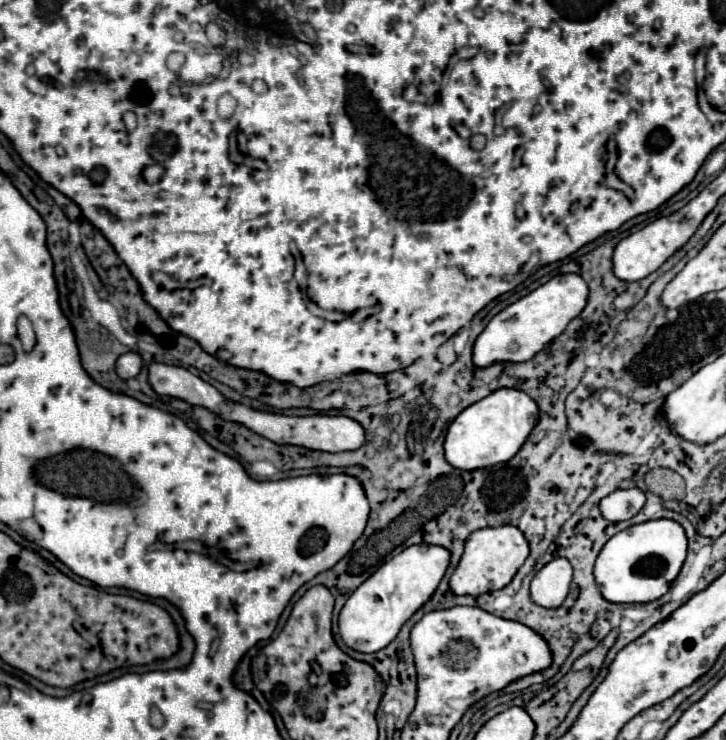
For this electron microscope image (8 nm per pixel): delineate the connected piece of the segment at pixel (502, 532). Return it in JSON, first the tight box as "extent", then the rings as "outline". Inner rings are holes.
{"extent":[450,526,530,596],"outline":[[[496,526],[496,528],[476,530],[466,538],[466,546],[464,546],[460,564],[450,578],[450,588],[458,596],[460,594],[480,596],[484,592],[500,590],[510,584],[510,580],[514,578],[518,568],[528,558],[528,552],[530,550],[528,550],[528,542],[526,542],[524,534],[514,526]]]}

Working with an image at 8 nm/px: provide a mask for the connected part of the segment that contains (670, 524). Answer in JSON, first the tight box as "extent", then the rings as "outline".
{"extent":[594,518,688,602],"outline":[[[670,518],[648,520],[612,536],[600,550],[594,576],[600,594],[610,602],[652,602],[664,596],[686,560],[688,538],[680,522]]]}

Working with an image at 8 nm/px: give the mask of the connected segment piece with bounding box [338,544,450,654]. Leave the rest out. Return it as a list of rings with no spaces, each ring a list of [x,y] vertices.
[[[416,544],[402,550],[398,556],[382,564],[368,580],[364,580],[346,600],[338,616],[342,640],[358,652],[378,652],[388,646],[402,624],[434,594],[446,568],[450,564],[450,550],[436,544]]]

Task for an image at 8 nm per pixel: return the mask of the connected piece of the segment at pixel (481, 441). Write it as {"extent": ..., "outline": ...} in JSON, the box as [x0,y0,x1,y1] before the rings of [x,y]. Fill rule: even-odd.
{"extent":[444,388,538,470],"outline":[[[500,388],[456,416],[444,442],[446,460],[458,470],[478,470],[508,462],[522,448],[536,422],[538,406],[528,394],[512,388]]]}

